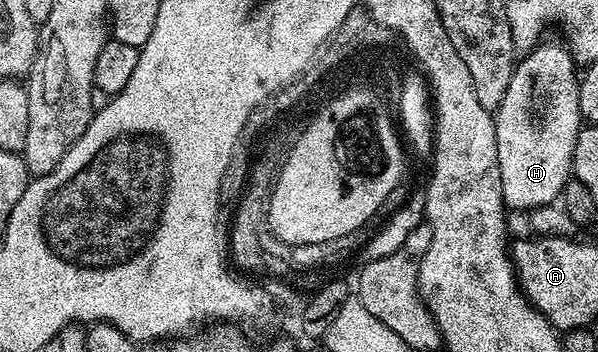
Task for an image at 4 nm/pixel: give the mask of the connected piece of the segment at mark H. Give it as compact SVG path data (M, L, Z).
M541 42L517 62L506 97L502 97L502 105L494 113L502 197L505 208L513 211L529 212L533 207L545 207L548 203L557 202L563 196L564 186L573 178L572 158L582 130L578 105L580 81L578 64L571 50L563 42L560 43Z

